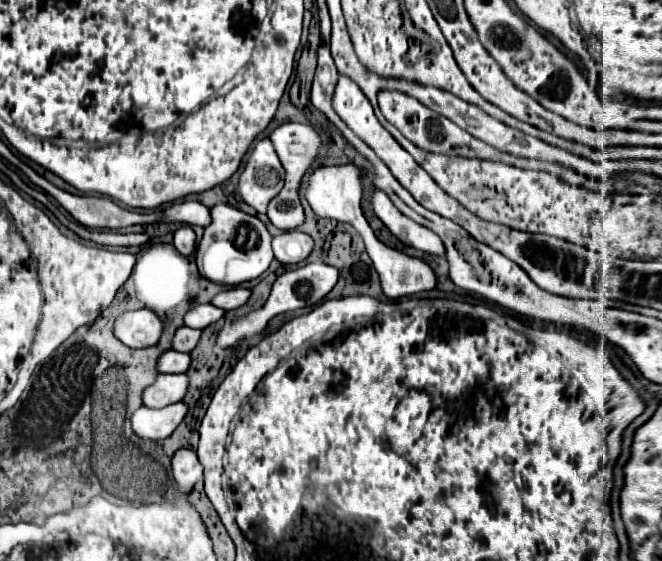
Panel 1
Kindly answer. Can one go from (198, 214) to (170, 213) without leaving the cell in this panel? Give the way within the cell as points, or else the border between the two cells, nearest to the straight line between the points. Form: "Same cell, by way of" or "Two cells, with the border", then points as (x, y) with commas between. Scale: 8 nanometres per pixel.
Same cell, by way of (184, 213)

